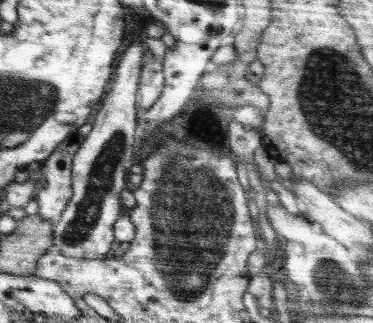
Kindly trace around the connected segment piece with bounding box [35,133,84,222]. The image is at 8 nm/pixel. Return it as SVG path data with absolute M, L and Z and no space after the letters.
M72 133L47 160L41 161L40 176L46 178L44 185L39 185L35 199L39 205L38 213L43 219L59 221L63 210L70 204L74 193L72 182L72 162L84 136Z

